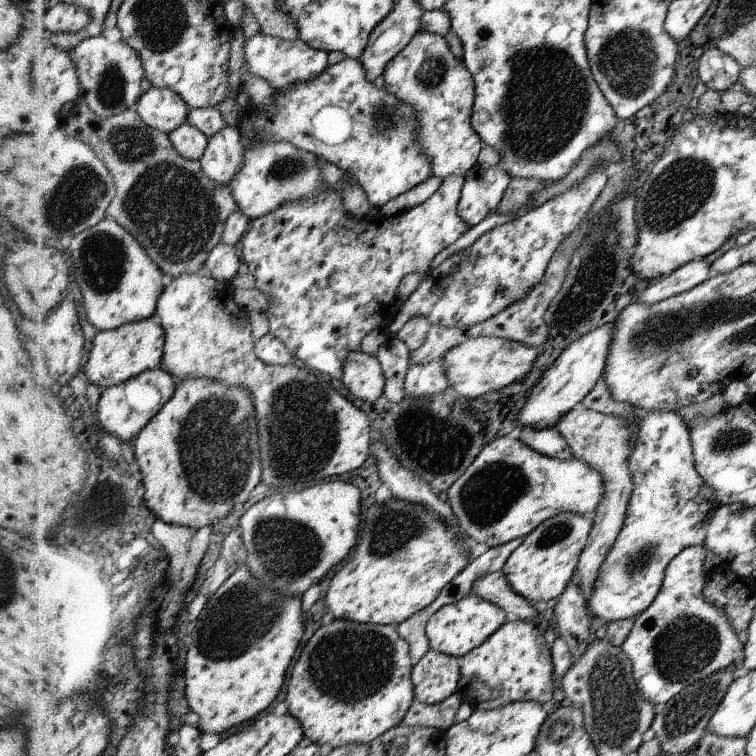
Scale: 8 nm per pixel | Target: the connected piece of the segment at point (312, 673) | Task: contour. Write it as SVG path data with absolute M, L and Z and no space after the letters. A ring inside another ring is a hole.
M340 619L330 626L322 626L312 640L300 652L296 670L288 682L288 714L301 725L304 738L314 744L328 744L335 749L346 743L357 745L372 743L374 739L385 734L392 727L398 726L410 708L415 696L413 693L414 663L409 655L409 644L397 633L396 625L375 625L372 623L355 623ZM332 626L350 626L332 632Z

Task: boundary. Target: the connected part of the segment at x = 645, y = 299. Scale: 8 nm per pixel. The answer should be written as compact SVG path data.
M706 258L694 259L677 268L668 278L648 285L634 298L640 303L654 304L665 298L670 298L672 295L692 290L714 274L712 263L708 262Z

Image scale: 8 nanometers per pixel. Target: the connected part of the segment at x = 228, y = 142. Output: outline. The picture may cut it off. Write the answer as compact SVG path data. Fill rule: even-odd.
M226 127L209 139L209 147L201 160L205 174L218 184L231 186L245 167L245 147L241 128Z

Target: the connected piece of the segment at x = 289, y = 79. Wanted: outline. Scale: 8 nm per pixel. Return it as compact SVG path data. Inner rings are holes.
M264 32L247 40L248 72L266 79L276 89L287 89L312 80L330 65L325 50L315 49L300 37L286 40Z

